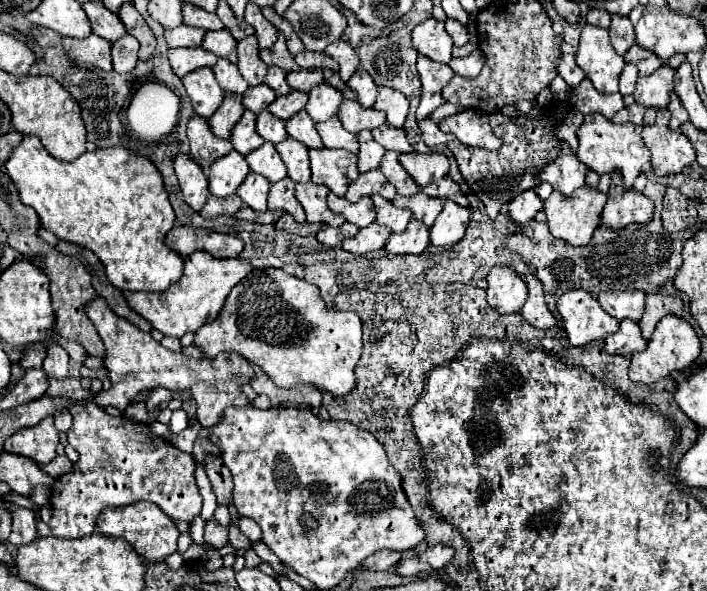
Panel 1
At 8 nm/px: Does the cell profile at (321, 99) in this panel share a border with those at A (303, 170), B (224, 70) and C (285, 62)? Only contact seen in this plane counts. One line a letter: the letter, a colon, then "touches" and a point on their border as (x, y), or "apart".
A: apart
B: apart
C: apart

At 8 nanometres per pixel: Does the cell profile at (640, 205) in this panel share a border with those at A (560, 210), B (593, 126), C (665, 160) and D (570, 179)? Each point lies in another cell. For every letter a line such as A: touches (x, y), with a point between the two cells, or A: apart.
A: touches (602, 208)
B: touches (622, 178)
C: apart
D: apart

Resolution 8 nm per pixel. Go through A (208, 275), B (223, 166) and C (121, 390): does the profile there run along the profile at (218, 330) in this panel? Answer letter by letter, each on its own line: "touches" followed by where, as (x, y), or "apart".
A: touches (224, 302)
B: apart
C: touches (232, 352)

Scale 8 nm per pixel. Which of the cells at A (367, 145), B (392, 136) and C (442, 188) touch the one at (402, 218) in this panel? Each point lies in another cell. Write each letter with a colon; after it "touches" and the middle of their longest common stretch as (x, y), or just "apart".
A: apart
B: apart
C: apart

